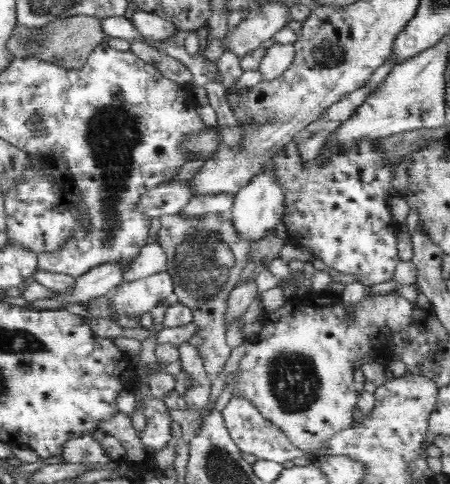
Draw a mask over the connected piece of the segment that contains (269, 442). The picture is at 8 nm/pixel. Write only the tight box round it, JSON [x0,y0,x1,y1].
[221,396,305,464]

